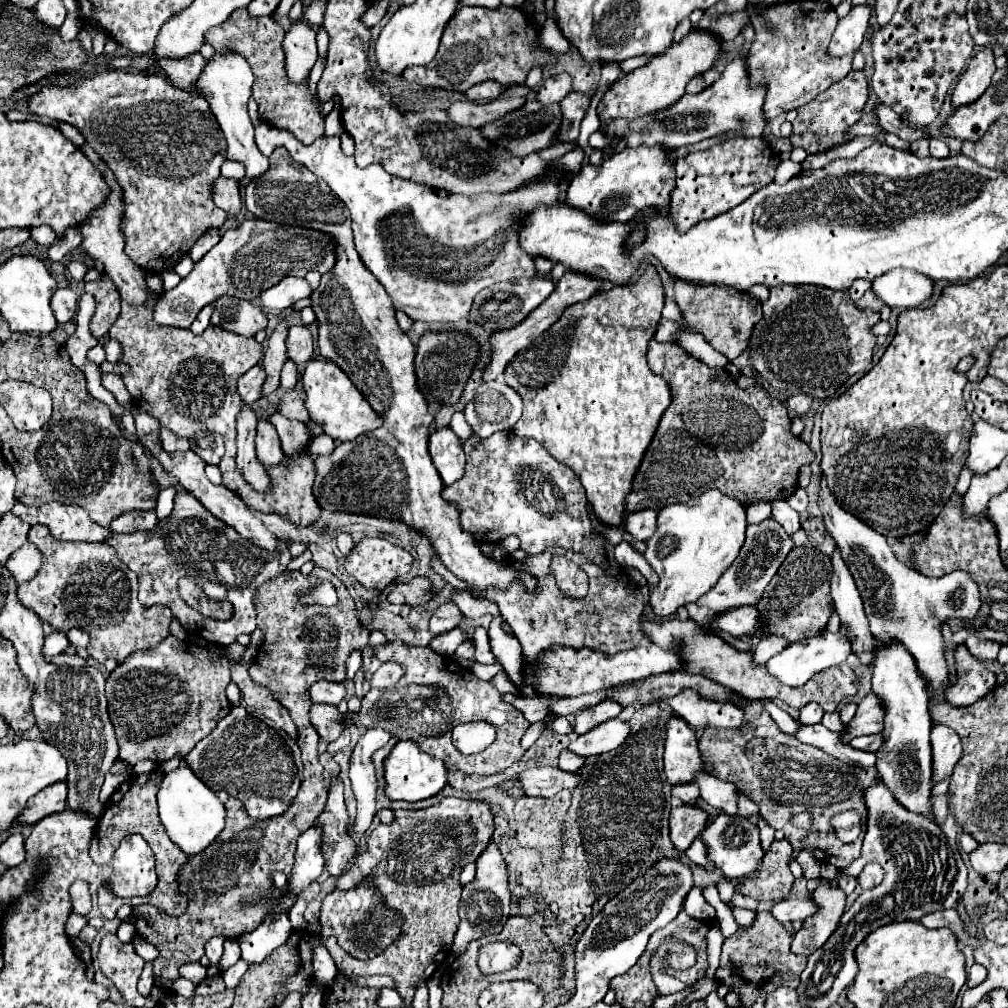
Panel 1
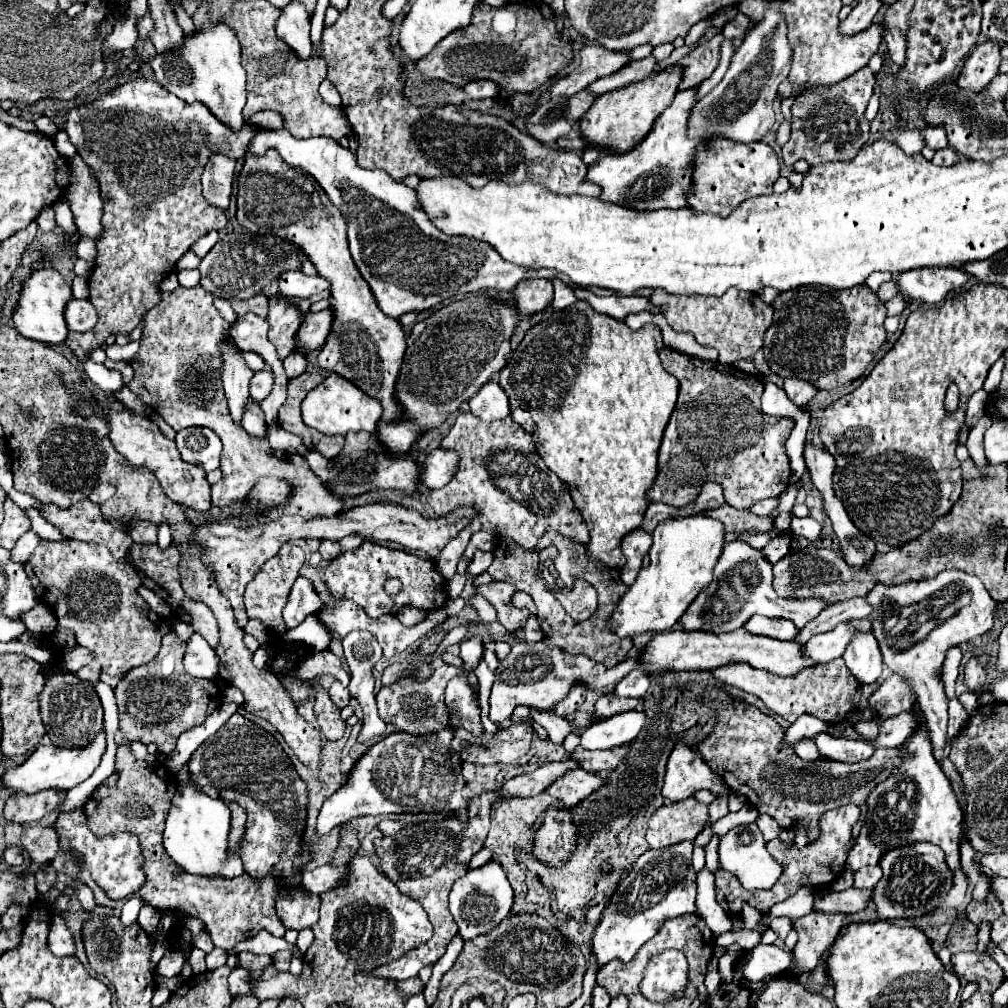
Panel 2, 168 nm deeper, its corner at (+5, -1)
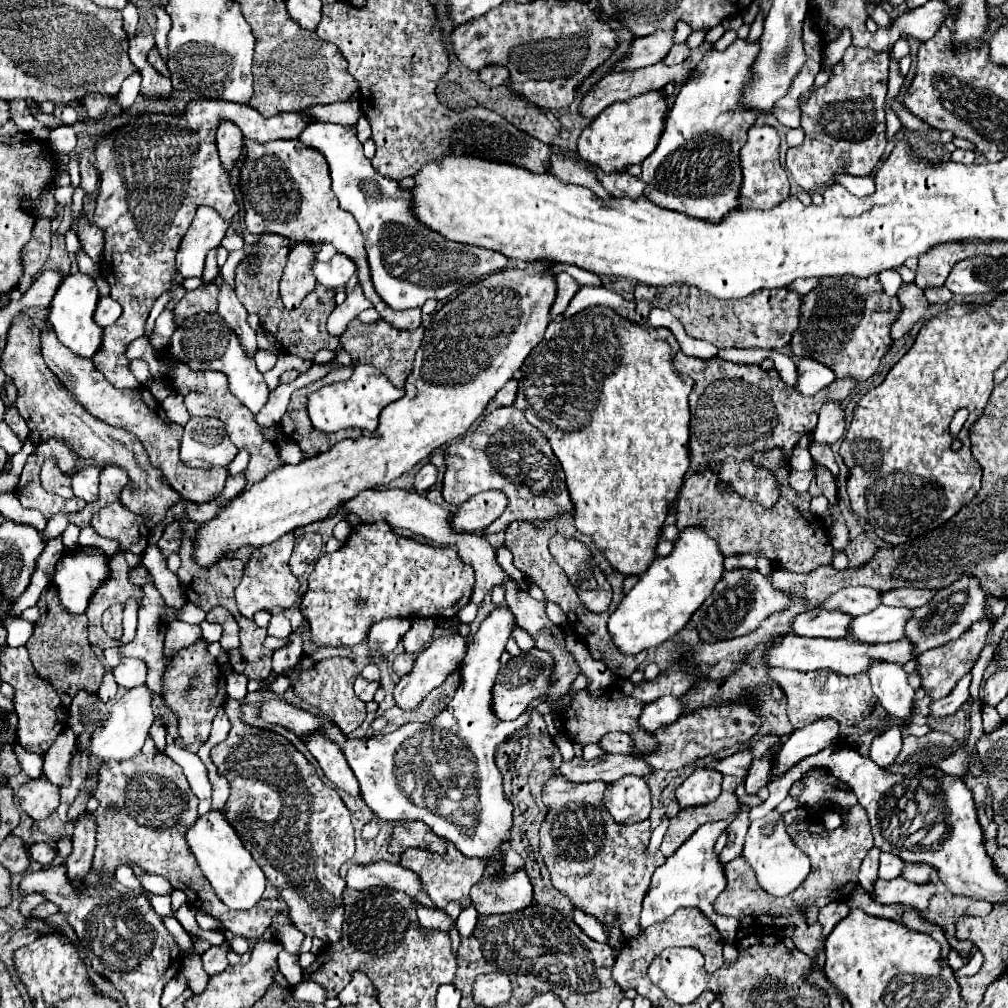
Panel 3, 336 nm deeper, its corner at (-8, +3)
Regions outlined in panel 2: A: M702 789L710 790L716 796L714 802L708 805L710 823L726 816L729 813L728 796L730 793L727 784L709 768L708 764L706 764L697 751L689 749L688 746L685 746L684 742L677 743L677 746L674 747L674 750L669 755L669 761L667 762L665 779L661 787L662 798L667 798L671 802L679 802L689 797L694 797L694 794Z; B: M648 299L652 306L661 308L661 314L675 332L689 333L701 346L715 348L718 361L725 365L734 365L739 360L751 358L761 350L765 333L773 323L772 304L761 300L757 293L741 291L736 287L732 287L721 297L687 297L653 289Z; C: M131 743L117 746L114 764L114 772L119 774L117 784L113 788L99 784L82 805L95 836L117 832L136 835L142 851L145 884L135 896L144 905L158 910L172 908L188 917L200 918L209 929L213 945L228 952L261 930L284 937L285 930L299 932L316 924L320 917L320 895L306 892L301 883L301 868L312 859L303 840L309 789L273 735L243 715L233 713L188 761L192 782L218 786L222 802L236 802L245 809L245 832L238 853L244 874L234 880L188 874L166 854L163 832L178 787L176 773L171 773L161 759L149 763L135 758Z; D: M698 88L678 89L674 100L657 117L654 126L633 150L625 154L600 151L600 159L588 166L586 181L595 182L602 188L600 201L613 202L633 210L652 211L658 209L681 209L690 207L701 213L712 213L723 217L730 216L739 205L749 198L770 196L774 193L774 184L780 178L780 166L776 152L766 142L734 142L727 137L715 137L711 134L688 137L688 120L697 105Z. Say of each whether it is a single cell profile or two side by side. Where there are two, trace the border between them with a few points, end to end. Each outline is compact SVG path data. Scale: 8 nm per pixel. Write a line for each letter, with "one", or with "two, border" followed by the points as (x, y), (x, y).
A: one
B: one
C: two, border (244, 874), (253, 879), (272, 876), (280, 881), (275, 898), (275, 911), (286, 929)
D: two, border (715, 137), (708, 146), (702, 146), (693, 159), (692, 186), (686, 197), (688, 206)

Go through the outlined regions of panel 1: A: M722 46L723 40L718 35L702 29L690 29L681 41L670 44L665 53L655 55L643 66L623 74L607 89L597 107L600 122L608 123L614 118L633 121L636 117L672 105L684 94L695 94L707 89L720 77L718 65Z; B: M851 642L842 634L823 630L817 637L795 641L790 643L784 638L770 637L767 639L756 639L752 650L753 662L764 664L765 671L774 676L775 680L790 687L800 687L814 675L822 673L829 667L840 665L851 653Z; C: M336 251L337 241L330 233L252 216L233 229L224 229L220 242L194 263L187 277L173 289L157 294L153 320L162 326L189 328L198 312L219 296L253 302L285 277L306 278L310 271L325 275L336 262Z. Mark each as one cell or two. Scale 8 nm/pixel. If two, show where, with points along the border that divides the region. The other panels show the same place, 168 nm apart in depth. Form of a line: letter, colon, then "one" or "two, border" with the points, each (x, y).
A: two, border (717, 68), (706, 69), (694, 76), (685, 85), (685, 93)
B: two, border (791, 644), (774, 654), (765, 664)
C: one

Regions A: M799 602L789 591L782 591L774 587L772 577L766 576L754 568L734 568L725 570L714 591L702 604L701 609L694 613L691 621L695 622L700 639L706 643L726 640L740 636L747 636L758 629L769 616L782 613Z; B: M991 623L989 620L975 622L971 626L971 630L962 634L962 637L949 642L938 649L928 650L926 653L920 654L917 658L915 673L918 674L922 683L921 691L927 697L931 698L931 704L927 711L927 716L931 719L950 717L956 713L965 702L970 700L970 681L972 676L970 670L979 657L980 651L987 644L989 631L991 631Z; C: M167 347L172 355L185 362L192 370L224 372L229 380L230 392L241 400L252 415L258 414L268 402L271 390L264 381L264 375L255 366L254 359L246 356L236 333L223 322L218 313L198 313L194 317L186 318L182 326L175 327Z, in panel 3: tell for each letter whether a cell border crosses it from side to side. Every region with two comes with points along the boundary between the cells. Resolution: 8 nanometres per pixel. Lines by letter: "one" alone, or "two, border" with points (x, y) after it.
A: one
B: two, border (969, 673), (966, 673), (945, 696), (931, 701)
C: one

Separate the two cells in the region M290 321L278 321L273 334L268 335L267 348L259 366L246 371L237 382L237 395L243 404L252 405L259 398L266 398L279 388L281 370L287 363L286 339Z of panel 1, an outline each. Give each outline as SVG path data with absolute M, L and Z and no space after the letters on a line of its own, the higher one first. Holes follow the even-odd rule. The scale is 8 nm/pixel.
M287 319L278 321L273 334L268 335L267 348L263 352L260 365L266 377L262 384L261 398L266 398L279 388L281 370L287 363L286 339L290 321Z
M261 366L252 367L241 375L237 382L237 395L241 396L243 404L250 406L254 401L259 401L265 377Z

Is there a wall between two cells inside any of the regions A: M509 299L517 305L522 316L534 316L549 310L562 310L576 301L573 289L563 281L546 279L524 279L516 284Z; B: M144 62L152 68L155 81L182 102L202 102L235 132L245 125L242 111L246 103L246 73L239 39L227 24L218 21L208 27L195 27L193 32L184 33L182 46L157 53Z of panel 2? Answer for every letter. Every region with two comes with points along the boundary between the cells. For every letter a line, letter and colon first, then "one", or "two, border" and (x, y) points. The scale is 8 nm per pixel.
A: two, border (552, 281), (553, 299), (549, 306), (550, 309)
B: one

